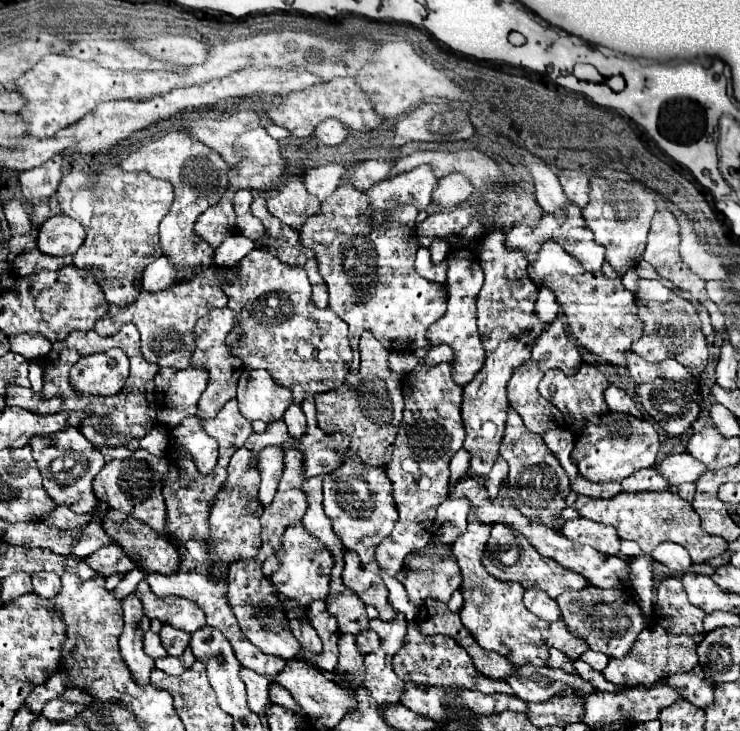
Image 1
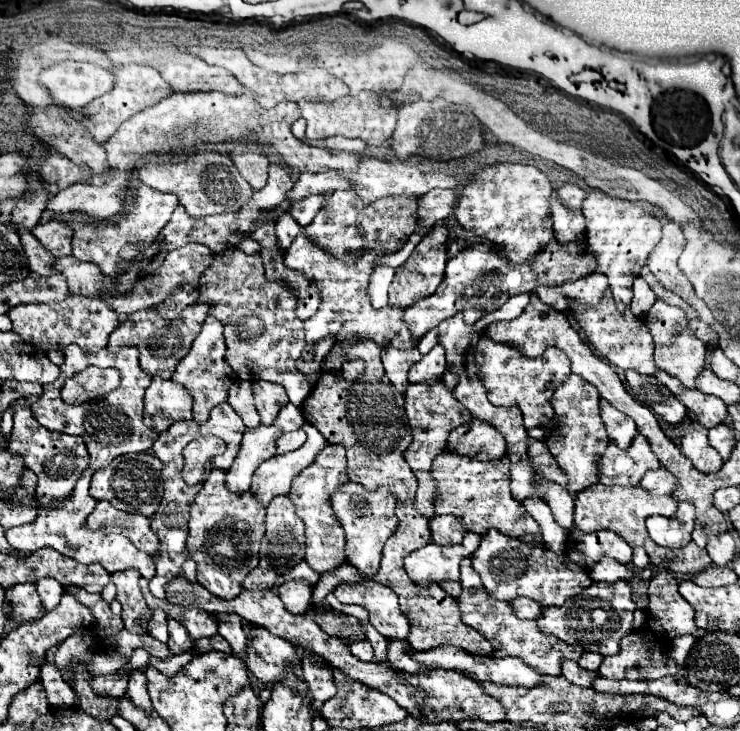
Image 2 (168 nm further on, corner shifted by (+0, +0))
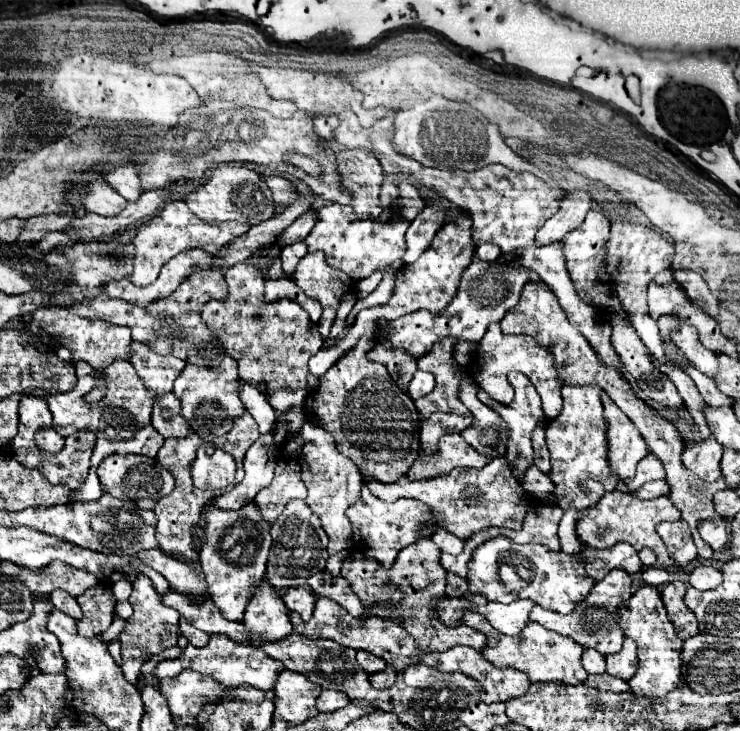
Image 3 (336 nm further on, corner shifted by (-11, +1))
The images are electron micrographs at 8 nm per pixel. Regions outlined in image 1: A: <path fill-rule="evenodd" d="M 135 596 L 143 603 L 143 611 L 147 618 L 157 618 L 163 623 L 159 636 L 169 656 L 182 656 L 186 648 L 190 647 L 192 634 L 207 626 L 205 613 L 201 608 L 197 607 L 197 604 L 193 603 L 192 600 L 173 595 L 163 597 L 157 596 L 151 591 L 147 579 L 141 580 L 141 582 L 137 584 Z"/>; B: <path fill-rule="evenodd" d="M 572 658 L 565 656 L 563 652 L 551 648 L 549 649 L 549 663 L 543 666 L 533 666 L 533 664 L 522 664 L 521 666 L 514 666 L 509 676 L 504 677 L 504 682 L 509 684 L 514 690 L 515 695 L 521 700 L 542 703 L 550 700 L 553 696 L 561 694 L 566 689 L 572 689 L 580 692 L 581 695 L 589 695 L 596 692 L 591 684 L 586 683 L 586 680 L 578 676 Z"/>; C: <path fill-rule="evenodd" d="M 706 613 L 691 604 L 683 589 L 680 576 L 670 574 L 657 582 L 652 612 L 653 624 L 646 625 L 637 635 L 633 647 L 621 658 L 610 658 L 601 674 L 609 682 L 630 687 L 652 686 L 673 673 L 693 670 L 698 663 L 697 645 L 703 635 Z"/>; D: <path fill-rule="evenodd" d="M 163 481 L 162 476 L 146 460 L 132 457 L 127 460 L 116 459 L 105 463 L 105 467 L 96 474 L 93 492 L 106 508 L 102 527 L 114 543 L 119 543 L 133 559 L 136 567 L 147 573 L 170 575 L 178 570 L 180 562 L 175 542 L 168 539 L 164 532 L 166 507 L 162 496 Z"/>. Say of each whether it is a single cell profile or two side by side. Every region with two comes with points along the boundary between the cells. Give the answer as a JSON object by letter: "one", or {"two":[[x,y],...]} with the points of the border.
{"A":{"two":[[163,624],[168,623],[191,635]]},"B":{"two":[[547,666],[560,668],[567,673],[576,674]]},"C":{"two":[[652,624],[659,626],[670,635],[691,635],[697,643]]},"D":{"two":[[106,508],[112,507],[121,511],[131,512],[165,535]]}}

